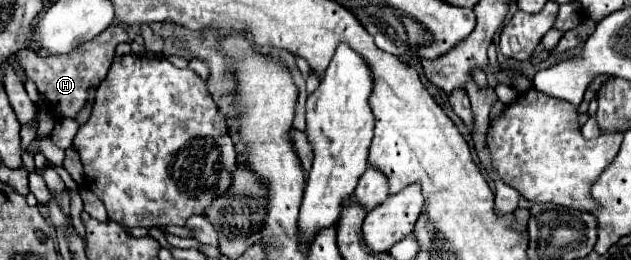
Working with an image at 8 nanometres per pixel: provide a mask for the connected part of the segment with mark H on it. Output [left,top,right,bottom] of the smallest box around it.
[16,23,128,119]

